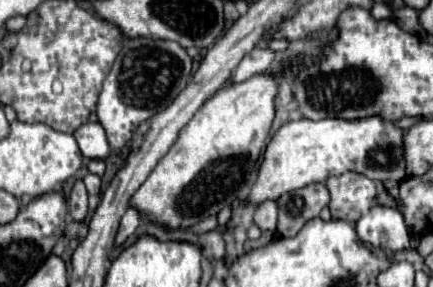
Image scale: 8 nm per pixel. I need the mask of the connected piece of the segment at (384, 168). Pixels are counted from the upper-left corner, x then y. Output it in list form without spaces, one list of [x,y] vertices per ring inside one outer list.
[[[367,116],[367,118],[357,118],[357,120],[341,120],[341,118],[325,118],[325,120],[307,120],[301,118],[297,122],[287,122],[283,124],[271,142],[267,144],[263,164],[259,168],[259,178],[255,186],[251,188],[249,202],[253,206],[269,200],[269,198],[279,198],[285,192],[303,188],[313,182],[325,182],[329,176],[339,176],[343,172],[357,172],[363,174],[371,180],[397,180],[401,182],[405,178],[405,150],[403,150],[403,134],[399,126],[393,122],[385,122],[381,116]]]

